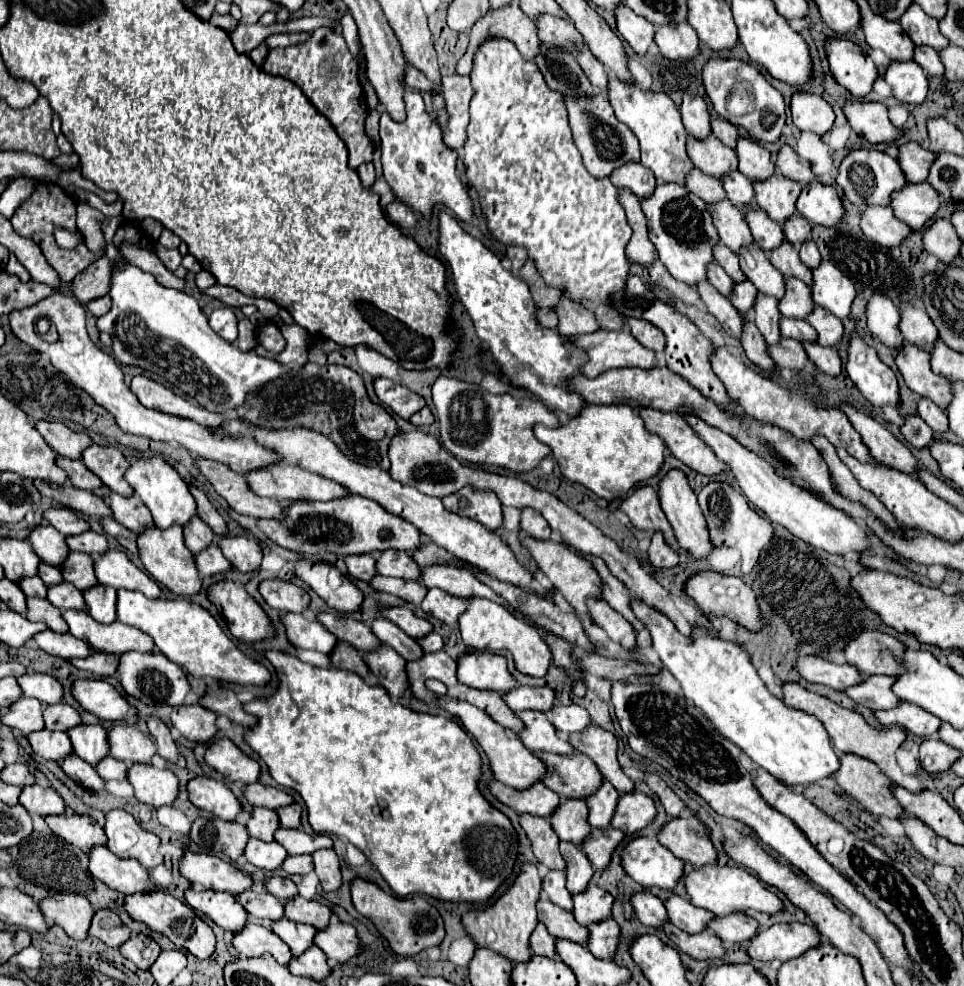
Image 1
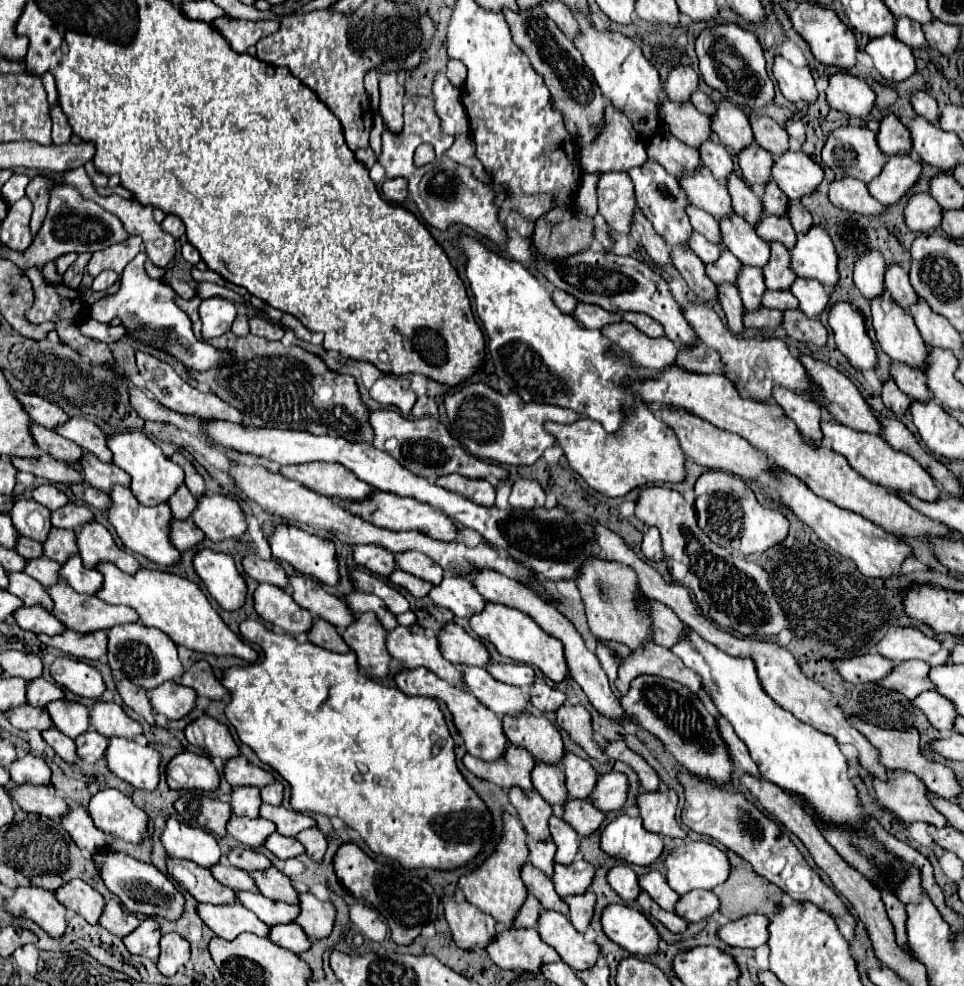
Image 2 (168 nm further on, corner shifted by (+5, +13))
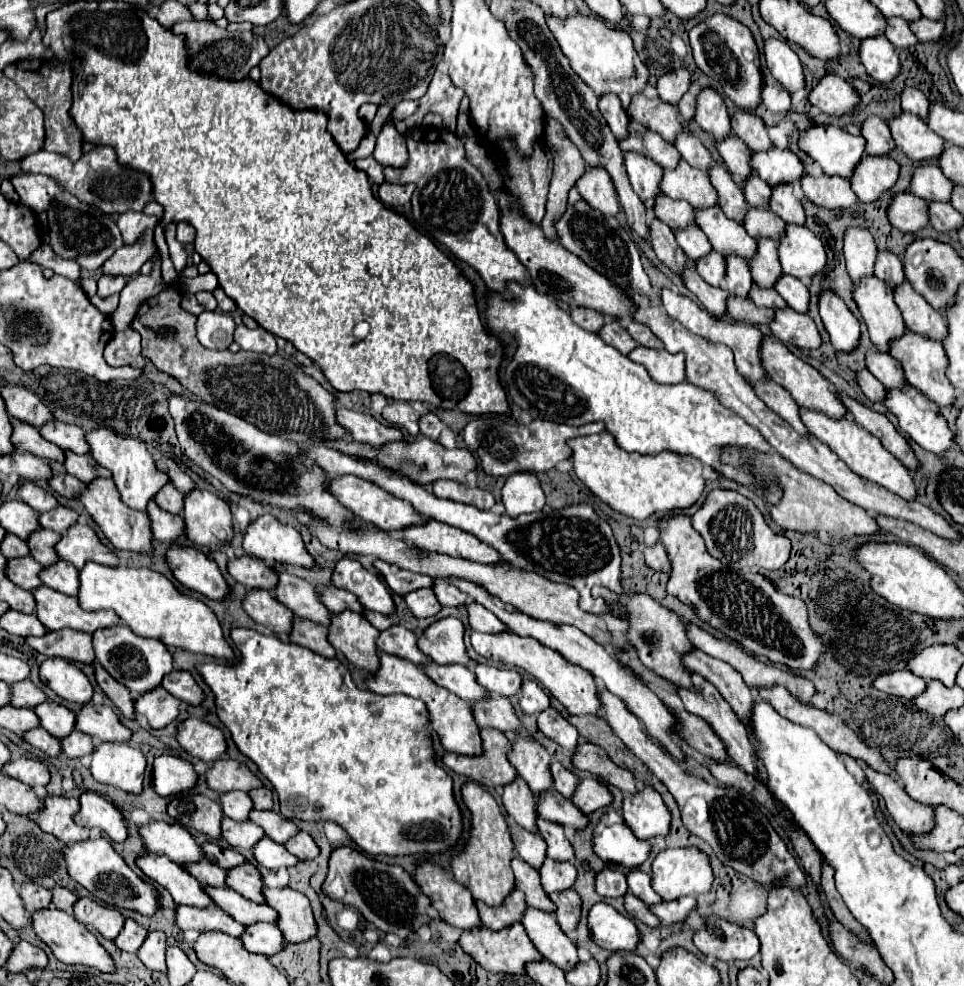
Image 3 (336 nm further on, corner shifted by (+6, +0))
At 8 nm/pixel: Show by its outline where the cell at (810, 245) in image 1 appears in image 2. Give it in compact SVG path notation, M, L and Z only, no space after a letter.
M791 204L789 210L787 210L787 218L791 220L793 228L797 234L805 234L807 228L813 226L813 220L811 220L811 214L807 210L803 210L801 204Z

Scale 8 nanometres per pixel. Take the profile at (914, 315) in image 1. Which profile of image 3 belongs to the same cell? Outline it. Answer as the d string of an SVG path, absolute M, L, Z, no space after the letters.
M878 251L874 275L892 287L900 285L906 279L904 269L902 269L902 261L892 251Z

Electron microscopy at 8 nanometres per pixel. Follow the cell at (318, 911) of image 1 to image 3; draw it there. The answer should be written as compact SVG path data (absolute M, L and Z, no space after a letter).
M242 863L234 869L228 869L226 871L226 885L250 901L264 903L262 879L260 879L258 869L252 863Z

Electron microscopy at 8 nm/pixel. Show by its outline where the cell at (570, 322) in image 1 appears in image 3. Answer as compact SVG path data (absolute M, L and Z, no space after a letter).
M610 321L602 327L602 331L598 333L608 345L616 347L622 355L628 355L638 343L634 343L634 339L628 335L628 331L618 323L618 321Z

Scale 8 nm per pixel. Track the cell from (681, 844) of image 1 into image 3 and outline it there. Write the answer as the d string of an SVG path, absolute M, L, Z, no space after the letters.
M646 785L642 791L636 791L634 795L624 795L622 817L638 839L650 839L650 837L656 837L656 835L666 837L668 831L670 831L670 811L668 811L666 803L662 801L660 793L650 785Z

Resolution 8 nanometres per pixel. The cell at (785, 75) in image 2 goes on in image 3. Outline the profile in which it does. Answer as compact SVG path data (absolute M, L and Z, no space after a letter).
M766 39L764 57L770 73L778 83L782 83L790 93L804 87L802 63L798 55L790 49L786 39Z

